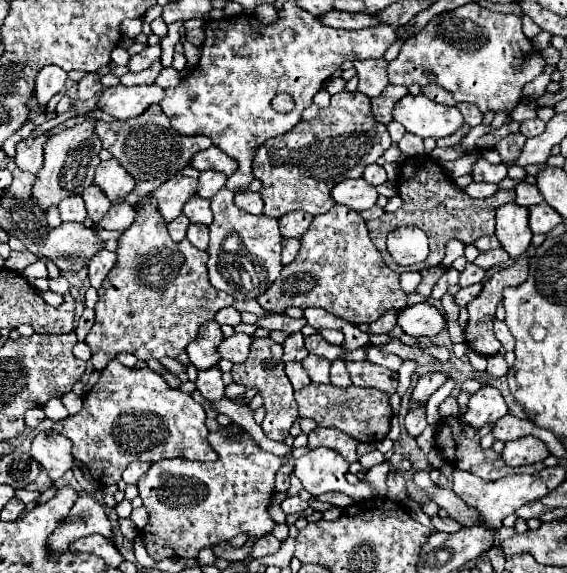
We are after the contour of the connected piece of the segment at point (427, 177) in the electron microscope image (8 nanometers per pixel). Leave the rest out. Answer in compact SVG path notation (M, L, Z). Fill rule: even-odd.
M429 155L407 157L403 161L401 173L399 173L399 179L397 179L397 193L403 199L403 205L395 213L383 213L379 219L367 221L367 229L369 229L371 241L381 251L385 263L395 273L421 271L421 269L431 269L431 267L439 265L443 261L443 257L445 257L445 245L451 239L459 239L465 245L469 245L469 243L475 243L483 235L495 233L495 209L505 205L505 203L515 201L515 189L499 189L495 195L491 195L487 199L469 197L463 189L459 189L449 179L449 175L443 171L443 167ZM401 225L415 225L415 227L421 227L427 233L429 245L431 245L431 253L429 253L429 257L423 263L409 265L409 267L397 265L388 253L386 249L387 235L391 231L395 231L397 227L401 227Z

